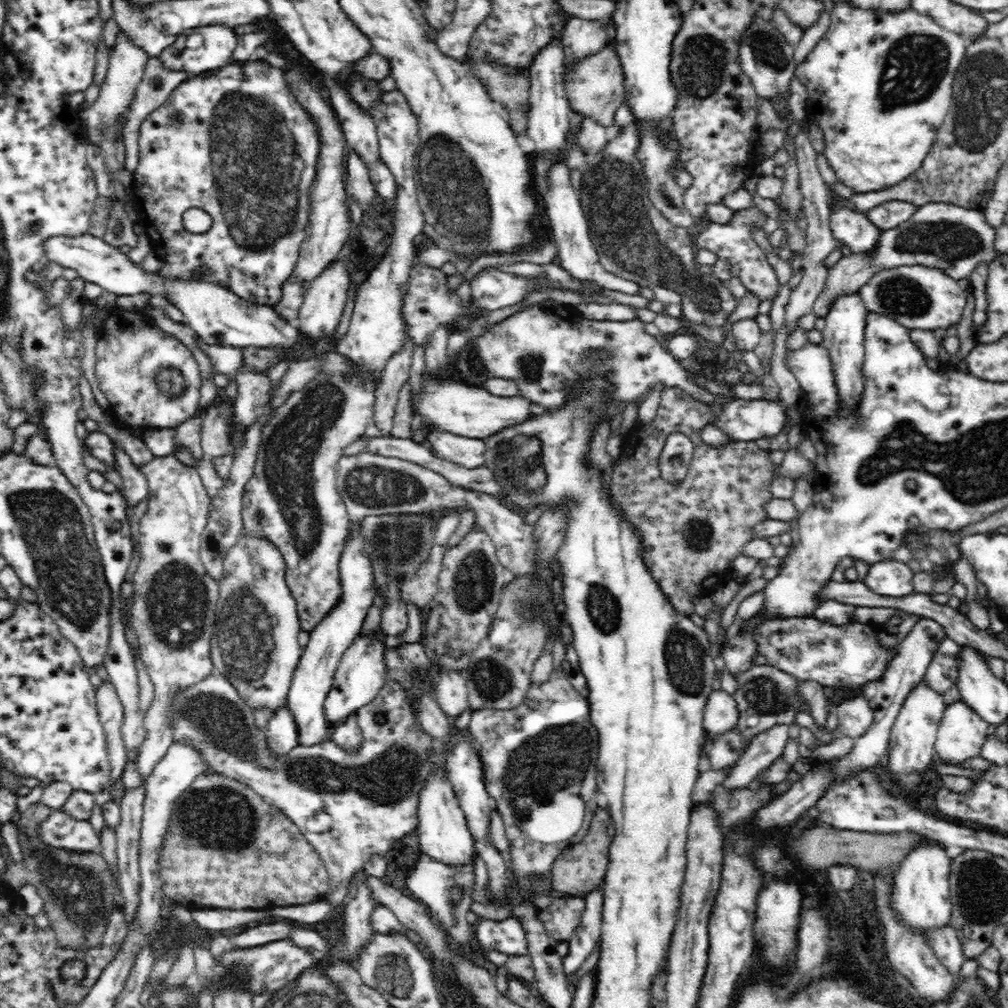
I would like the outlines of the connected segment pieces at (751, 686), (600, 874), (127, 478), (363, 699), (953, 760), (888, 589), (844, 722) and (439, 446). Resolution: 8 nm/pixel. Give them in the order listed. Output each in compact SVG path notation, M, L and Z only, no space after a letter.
M769 664L754 665L749 671L740 675L730 686L739 710L737 727L743 744L741 756L750 748L751 740L756 735L773 729L776 725L786 725L788 727L796 723L797 713L805 712L801 705L805 700L800 700L799 684L800 681L795 676L786 674L786 672Z
M598 807L593 814L587 834L580 842L570 844L564 852L560 852L560 856L556 857L556 862L552 867L551 888L560 892L560 896L568 894L570 897L584 898L602 884L609 862L608 854L612 838L608 834L608 828L612 825L611 821L609 810Z
M115 447L115 469L123 478L124 495L128 500L128 506L135 507L147 498L148 481L142 475L130 456Z
M378 626L378 628L370 630L368 634L356 637L354 642L344 651L324 705L326 718L331 725L337 725L350 715L356 714L359 708L366 706L378 696L379 691L389 679L385 661L387 648L385 634L381 631L381 626Z
M964 701L947 706L937 730L935 757L937 761L966 768L968 762L981 757L988 738L988 723Z
M885 559L869 566L862 581L880 596L904 597L913 593L914 573L906 563Z
M866 694L846 698L833 711L837 713L838 728L843 736L857 739L872 726L873 712Z
M429 428L427 441L436 457L466 469L480 468L486 460L486 445L478 437L466 438L440 428Z

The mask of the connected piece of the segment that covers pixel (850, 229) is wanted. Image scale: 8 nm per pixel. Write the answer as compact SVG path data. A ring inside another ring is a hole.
M831 194L830 199L834 211L831 212L829 225L835 238L848 246L852 255L866 255L874 251L879 245L882 230L865 213L846 209L836 195Z

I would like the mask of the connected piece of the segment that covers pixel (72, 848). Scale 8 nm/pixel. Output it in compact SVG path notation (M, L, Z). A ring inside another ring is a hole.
M52 810L36 829L41 839L55 849L74 853L100 853L99 833L89 821L72 819L65 812Z

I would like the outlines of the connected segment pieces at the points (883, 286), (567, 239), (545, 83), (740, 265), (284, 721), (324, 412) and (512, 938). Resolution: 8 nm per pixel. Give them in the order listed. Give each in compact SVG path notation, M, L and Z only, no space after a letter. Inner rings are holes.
M900 266L878 271L858 291L866 309L898 321L909 330L947 330L959 324L966 306L967 291L963 292L956 279L936 267Z
M562 158L562 162L557 162L552 169L549 169L549 190L546 190L542 200L544 214L548 217L548 225L552 227L553 242L558 251L556 255L558 261L556 262L564 271L568 271L572 279L596 283L602 288L606 287L630 296L640 295L641 287L636 282L616 277L600 265L596 248L588 237L588 223L582 210L580 193L570 181L570 168L565 162L566 158Z
M556 41L542 49L533 60L529 68L530 92L529 111L527 112L527 135L535 142L535 149L539 151L559 151L566 146L566 133L570 128L571 104L565 93L563 85L564 71L564 51L562 51L561 41Z
M757 207L748 210L740 210L726 224L712 223L698 236L697 248L707 248L719 256L719 260L726 260L731 266L733 277L740 278L744 287L754 293L760 302L773 298L779 292L778 278L772 266L768 263L765 250L762 249L750 236L752 224L763 226L764 216Z
M282 705L266 724L266 734L268 746L272 752L276 752L276 757L290 753L299 744L299 729L291 716L291 711L287 705Z
M318 373L318 376L314 380L311 380L301 391L292 392L288 397L288 402L278 410L278 414L263 428L262 442L258 448L254 474L246 483L242 497L242 536L258 536L259 540L269 541L271 544L276 545L280 552L282 552L287 566L285 579L292 596L295 597L295 601L297 602L301 630L308 632L314 630L315 626L312 626L312 624L318 624L325 617L325 614L329 613L337 605L342 594L341 571L338 570L338 566L341 562L346 534L349 533L352 522L346 513L346 504L341 493L337 490L337 462L341 459L340 452L348 444L352 444L352 442L360 439L366 427L372 424L375 401L374 387L370 383L362 385L358 381L354 381L353 383L352 381L346 381L344 375L325 375L324 373Z
M514 916L501 922L479 918L474 925L480 944L504 954L527 954L527 938L521 922Z

